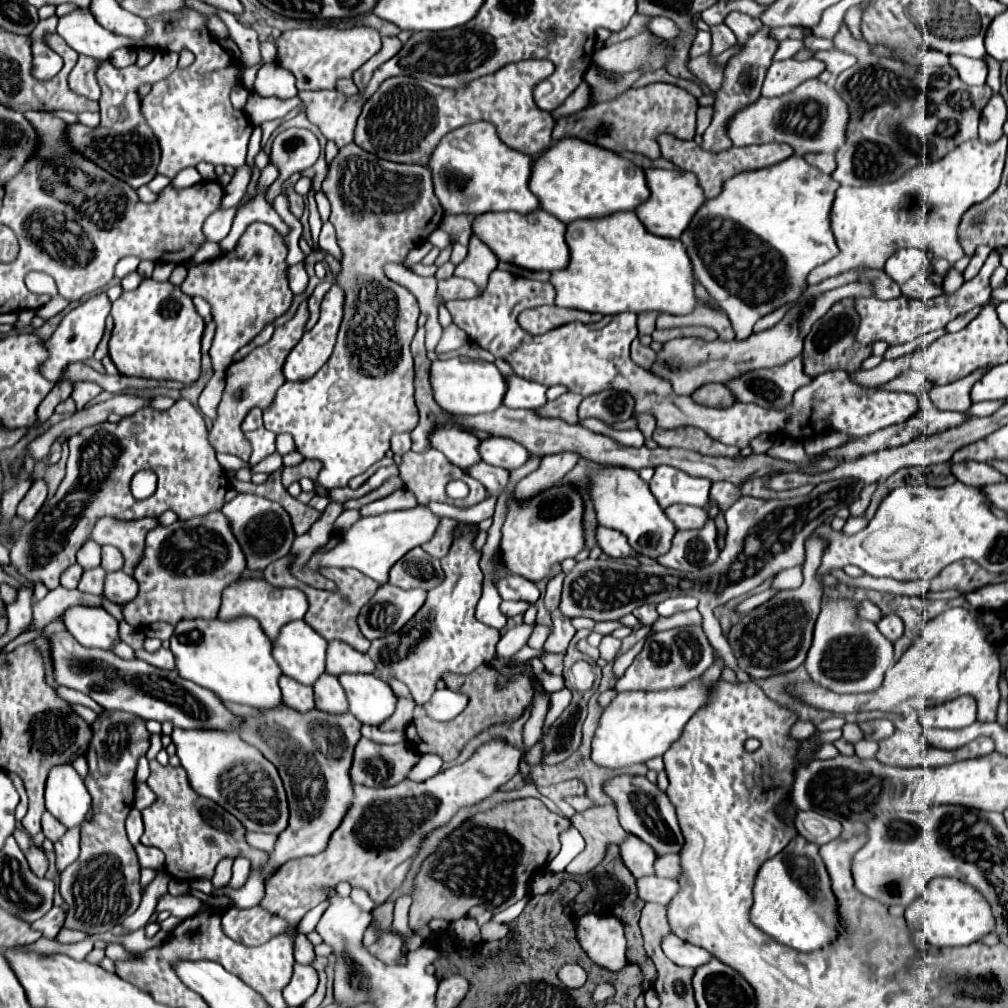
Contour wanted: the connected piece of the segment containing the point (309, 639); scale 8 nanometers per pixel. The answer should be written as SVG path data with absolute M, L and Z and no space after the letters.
M304 620L286 624L282 636L274 640L274 658L282 672L300 684L314 686L326 670L328 642Z

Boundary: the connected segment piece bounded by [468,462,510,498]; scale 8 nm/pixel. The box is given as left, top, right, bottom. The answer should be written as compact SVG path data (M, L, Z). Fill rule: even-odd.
M486 462L476 464L474 468L470 468L468 474L470 474L472 478L480 480L480 482L486 486L488 494L494 496L494 498L498 498L498 496L504 492L504 488L508 486L508 482L510 482L510 472L508 472L508 470L490 466L490 464L486 464Z

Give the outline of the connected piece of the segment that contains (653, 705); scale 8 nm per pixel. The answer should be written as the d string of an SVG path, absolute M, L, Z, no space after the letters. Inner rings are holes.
M698 680L672 690L662 692L620 692L602 710L600 724L592 740L592 760L594 764L610 770L634 766L648 762L650 758L662 756L682 734L684 724L692 714L708 702L710 686Z

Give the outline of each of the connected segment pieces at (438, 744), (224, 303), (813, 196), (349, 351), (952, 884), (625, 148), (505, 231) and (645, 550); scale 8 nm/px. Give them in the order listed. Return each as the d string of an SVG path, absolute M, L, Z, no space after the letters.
M492 666L476 668L470 676L444 676L444 682L450 690L468 696L468 706L452 722L434 722L432 718L414 720L406 730L410 746L420 754L438 754L444 762L452 762L472 736L492 724L518 718L532 700L532 682L528 676L514 674L506 680L506 684L498 684L498 676L500 674Z
M254 222L240 236L238 246L232 252L220 254L212 262L204 262L204 264L198 264L188 270L188 276L180 286L182 292L192 298L202 296L212 304L212 316L216 322L216 336L212 340L212 348L210 348L212 368L214 368L214 364L226 364L226 368L228 368L232 364L234 352L238 352L242 346L246 346L268 322L274 322L274 318L282 316L290 308L294 294L292 294L292 290L288 286L288 278L286 278L286 264L284 264L286 252L288 250L282 242L282 236L270 224Z
M790 156L782 164L728 180L722 196L708 200L698 210L698 216L694 216L694 222L690 222L690 228L680 236L698 282L730 316L736 340L750 336L752 326L762 316L800 300L808 288L808 274L840 252L830 228L830 210L838 186L830 174L808 164L802 156Z
M348 144L338 152L334 162L328 166L322 190L330 200L330 222L336 228L336 238L344 252L338 284L346 288L346 312L330 360L306 382L284 382L278 388L272 406L264 410L264 426L274 434L292 434L296 450L304 458L320 460L320 486L330 490L346 486L350 478L366 472L374 462L378 462L390 448L392 434L406 432L416 426L418 410L414 404L410 342L418 328L420 308L418 300L406 288L384 276L382 266L386 262L402 262L412 248L422 244L430 232L440 226L444 210L434 196L432 172L426 166L382 160L356 144Z
M934 878L928 882L922 896L926 904L920 904L920 908L912 910L912 916L910 912L906 916L908 926L914 932L916 944L922 950L926 944L932 944L936 948L966 946L982 940L996 928L996 918L988 900L976 888L968 886L968 882L962 882L958 878Z
M650 84L644 88L630 88L624 94L590 106L582 112L576 114L574 122L572 116L562 118L556 122L552 140L558 142L562 138L578 138L590 144L596 144L600 148L612 150L616 154L620 152L638 152L648 156L650 160L660 158L660 144L658 136L660 134L672 134L680 140L692 140L696 134L696 110L698 110L698 100L688 94L686 90L674 86L674 84Z
M542 210L530 212L528 216L520 216L518 212L492 212L486 216L478 216L474 222L474 234L478 234L480 240L496 252L500 262L510 262L532 272L564 270L570 262L570 248L566 244L566 224Z
M612 468L602 470L590 476L592 480L592 500L598 514L598 522L606 528L614 528L622 532L630 546L648 558L658 558L672 548L672 538L678 532L674 522L666 516L654 494L650 492L648 484L640 480L638 472L628 468Z

